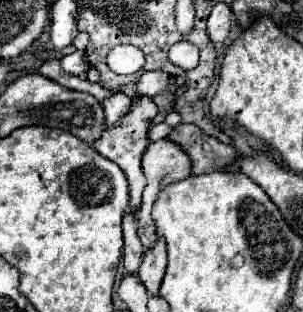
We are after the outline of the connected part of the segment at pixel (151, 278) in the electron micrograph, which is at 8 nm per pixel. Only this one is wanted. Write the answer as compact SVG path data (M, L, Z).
M162 239L156 241L156 245L144 253L144 261L140 267L140 281L148 289L150 295L160 295L160 283L166 269L166 245Z

